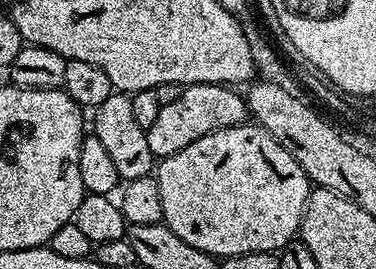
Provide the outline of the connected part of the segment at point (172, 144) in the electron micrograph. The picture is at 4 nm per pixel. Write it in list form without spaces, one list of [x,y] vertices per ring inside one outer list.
[[[190,83],[185,86],[182,97],[170,105],[161,107],[154,125],[147,131],[150,153],[157,160],[186,149],[198,137],[209,135],[223,127],[241,126],[249,118],[250,112],[245,96],[239,90],[219,83]]]

